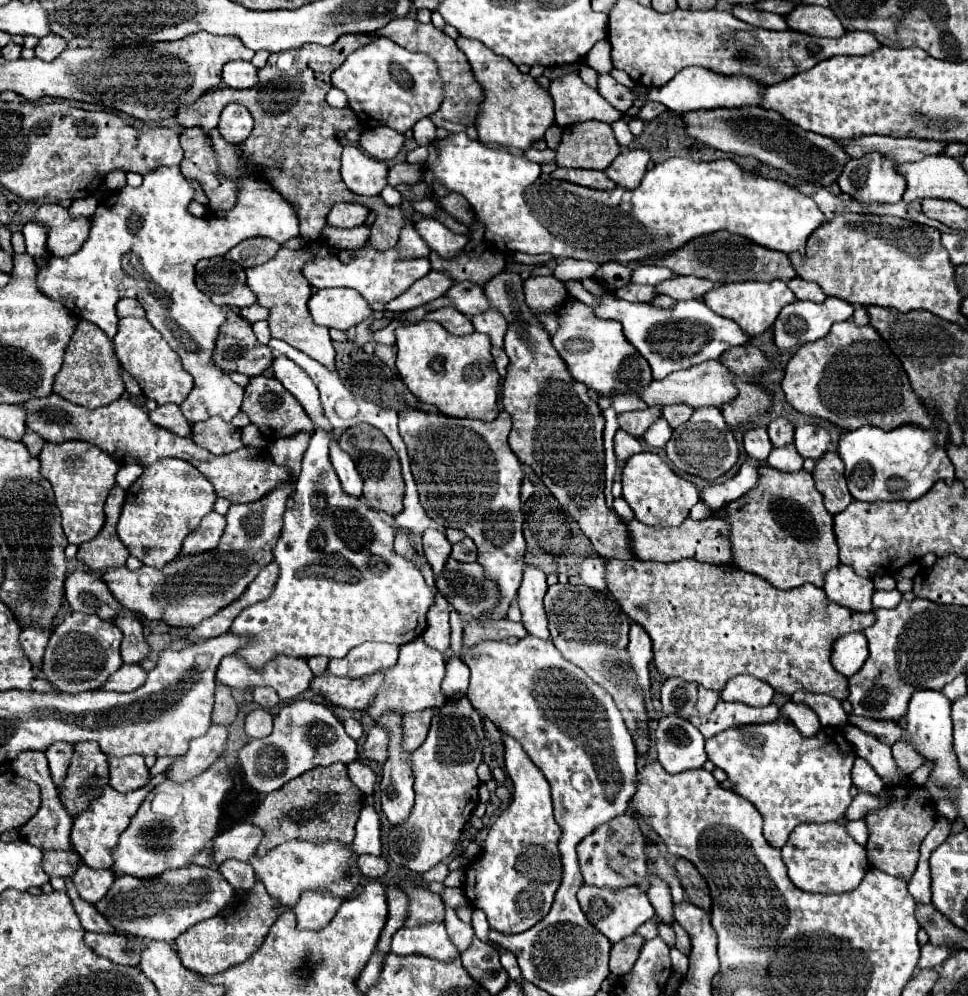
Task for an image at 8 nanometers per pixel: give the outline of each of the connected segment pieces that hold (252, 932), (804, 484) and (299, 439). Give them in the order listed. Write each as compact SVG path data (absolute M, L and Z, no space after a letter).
M260 881L254 883L248 891L236 891L230 905L226 905L216 917L210 917L206 921L200 921L192 925L188 931L184 931L180 937L176 937L176 953L186 969L200 973L200 975L216 975L232 965L244 963L254 949L264 943L264 937L268 935L268 929L272 927L272 921L282 913L280 901L268 895L264 885Z
M762 467L756 489L728 503L726 513L732 525L734 565L760 575L776 589L794 589L804 583L822 587L824 573L840 563L834 517L826 511L822 495L814 489L812 475L804 469L782 473L772 467Z
M298 433L296 437L284 437L270 445L270 453L276 465L284 465L292 471L296 477L300 473L300 463L304 457L304 451L308 447L312 433Z

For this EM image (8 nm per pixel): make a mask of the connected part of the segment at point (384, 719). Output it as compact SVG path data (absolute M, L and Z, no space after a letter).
M384 713L382 717L376 719L376 725L384 727L390 735L390 743L388 743L388 759L384 763L384 773L382 773L382 781L380 781L380 801L382 801L382 811L386 813L388 821L392 825L400 825L402 821L408 819L410 809L414 805L414 777L412 777L412 765L410 765L410 751L406 751L402 747L402 739L404 739L404 731L402 731L402 713Z

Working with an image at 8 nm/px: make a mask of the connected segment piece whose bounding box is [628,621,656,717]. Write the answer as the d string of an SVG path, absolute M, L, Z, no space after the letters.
M630 623L630 645L628 645L628 653L630 653L630 663L632 669L638 675L638 685L644 691L646 697L646 709L648 715L654 717L656 711L650 703L650 679L648 679L648 663L652 661L652 639L648 637L646 629L640 627L638 623Z

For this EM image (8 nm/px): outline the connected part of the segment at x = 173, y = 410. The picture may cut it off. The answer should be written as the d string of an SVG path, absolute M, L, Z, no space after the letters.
M168 403L168 405L160 405L158 409L150 411L150 421L162 429L168 429L172 431L174 435L180 435L180 437L188 437L190 435L190 425L188 421L184 419L182 411L178 405L174 403Z

